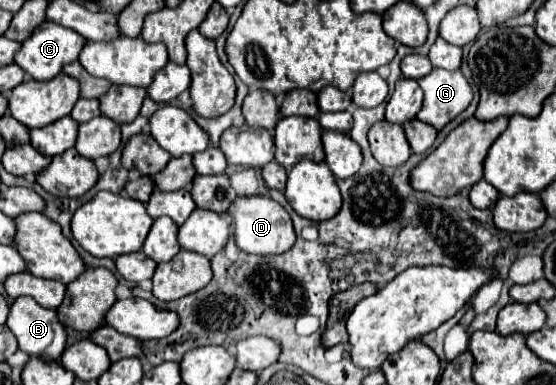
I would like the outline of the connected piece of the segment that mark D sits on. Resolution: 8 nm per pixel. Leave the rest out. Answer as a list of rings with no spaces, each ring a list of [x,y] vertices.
[[[251,196],[251,198],[237,198],[231,208],[229,216],[235,222],[235,242],[241,250],[249,254],[259,256],[271,256],[271,254],[283,254],[287,252],[295,242],[295,230],[289,214],[285,208],[265,196]]]

